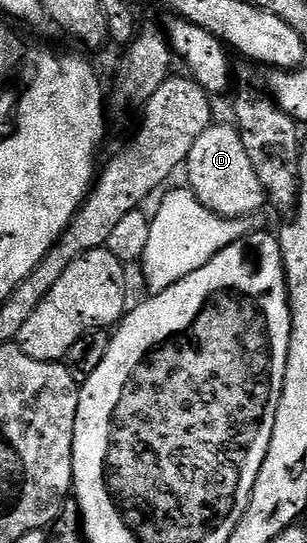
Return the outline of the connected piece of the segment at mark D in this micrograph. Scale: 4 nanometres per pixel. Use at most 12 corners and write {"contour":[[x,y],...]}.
{"contour":[[211,123],[185,183],[208,210],[250,218],[267,203],[242,133]]}

